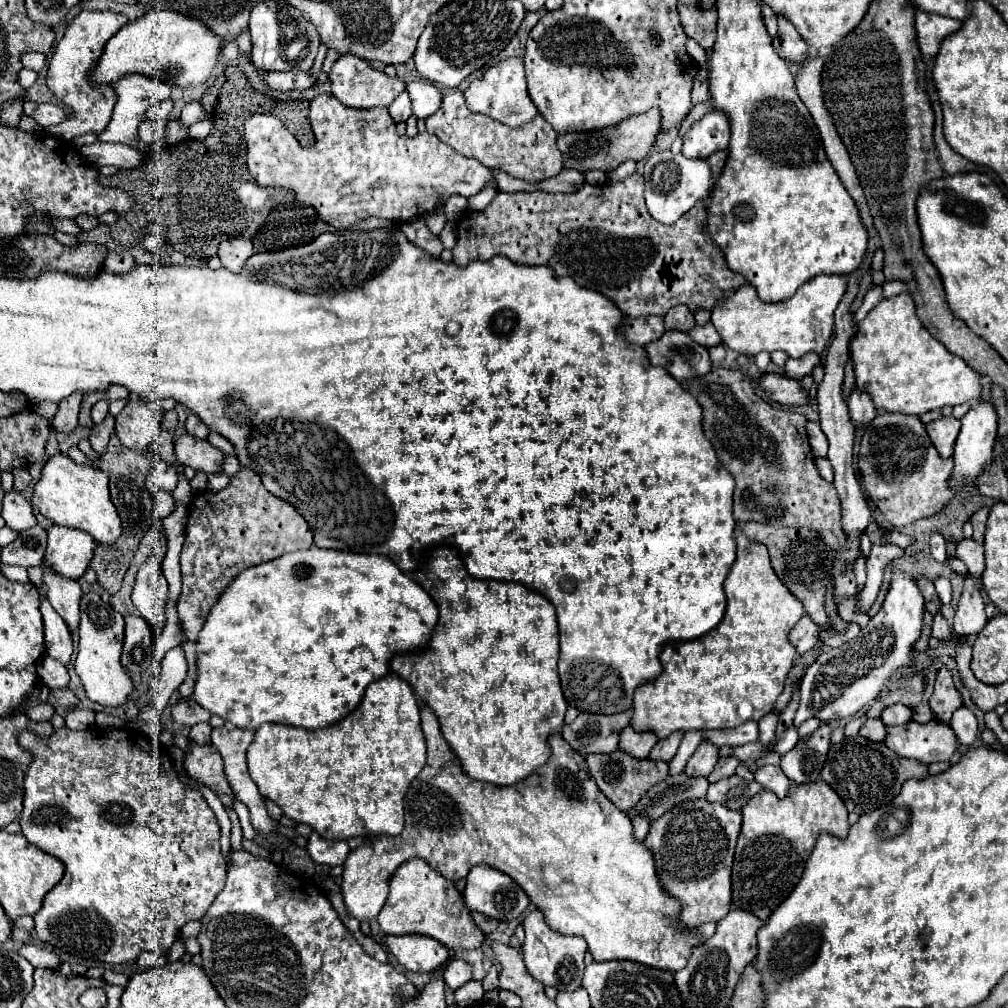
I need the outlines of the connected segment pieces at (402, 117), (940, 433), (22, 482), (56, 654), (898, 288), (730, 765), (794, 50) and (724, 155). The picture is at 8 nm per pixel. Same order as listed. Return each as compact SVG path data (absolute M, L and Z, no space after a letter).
M404 91L404 93L400 93L398 97L396 97L396 101L390 105L390 115L392 115L392 119L396 121L396 123L402 123L402 121L406 121L410 115L412 115L412 109L410 109L410 99L408 99L408 93Z
M954 415L942 417L934 423L928 423L926 431L928 431L934 447L940 451L940 455L944 455L944 459L952 457L954 443L956 443L956 437L960 433L960 421Z
M12 469L12 475L14 475L14 489L16 491L24 491L30 483L30 475L26 469Z
M46 597L40 599L40 613L44 623L44 643L46 643L48 655L60 661L62 665L68 665L72 657L72 633L66 621L52 609Z
M886 281L882 285L882 289L884 289L884 297L892 297L892 295L898 295L898 293L904 293L908 287L902 281Z
M724 757L724 759L720 759L718 763L716 763L716 767L714 767L714 771L708 775L708 781L710 783L716 783L716 781L720 781L720 779L724 779L724 777L730 777L734 771L736 771L736 767L738 767L738 759L736 757Z
M778 17L778 37L782 41L782 57L788 63L800 63L806 59L808 45L786 17Z
M728 149L718 151L718 153L714 153L714 155L708 159L708 163L710 163L710 167L712 167L712 173L714 173L714 179L718 179L718 175L722 173L726 159L728 159Z

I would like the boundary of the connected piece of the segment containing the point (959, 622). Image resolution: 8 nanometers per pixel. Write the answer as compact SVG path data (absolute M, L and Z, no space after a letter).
M972 575L964 579L964 591L958 601L958 609L954 615L954 629L958 635L970 637L978 635L984 625L988 623L988 617L984 613L984 599L980 595L980 581Z

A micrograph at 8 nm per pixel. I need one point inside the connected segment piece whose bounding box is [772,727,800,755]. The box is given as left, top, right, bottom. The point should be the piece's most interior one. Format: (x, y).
(789, 738)

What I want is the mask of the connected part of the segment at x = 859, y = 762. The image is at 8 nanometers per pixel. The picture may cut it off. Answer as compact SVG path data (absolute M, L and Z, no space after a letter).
M860 735L848 737L842 743L832 745L828 751L828 759L822 767L822 779L840 795L848 811L856 811L858 815L888 805L900 793L904 781L912 777L914 779L928 777L928 765L916 759L900 757L894 751L888 751L884 743L868 741Z

